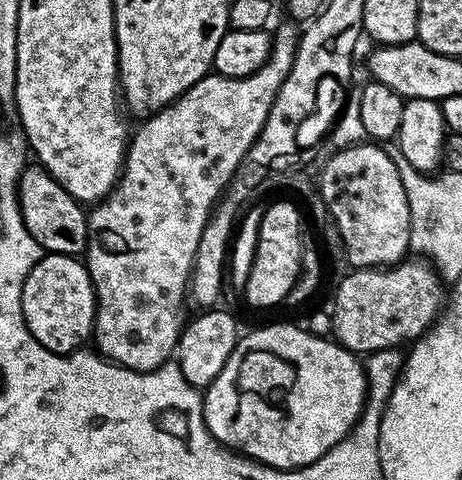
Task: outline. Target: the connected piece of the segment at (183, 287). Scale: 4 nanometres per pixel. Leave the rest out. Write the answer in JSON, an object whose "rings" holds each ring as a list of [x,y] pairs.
{"rings":[[[287,23],[277,26],[272,36],[272,53],[257,72],[246,78],[206,75],[174,103],[147,117],[141,123],[144,125],[131,133],[124,171],[115,188],[87,213],[91,235],[86,263],[96,291],[94,348],[105,360],[135,372],[152,372],[173,359],[186,323],[184,300],[186,304],[198,242],[222,193],[232,183],[250,146],[258,138],[278,90],[294,66],[301,29],[295,23]]]}

